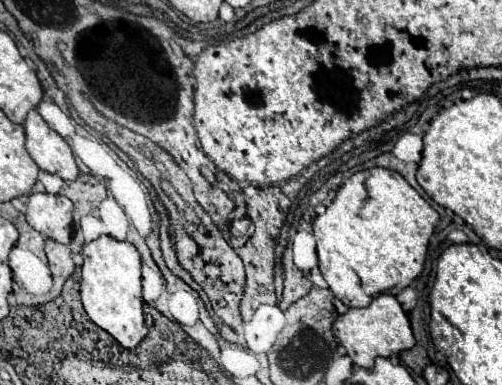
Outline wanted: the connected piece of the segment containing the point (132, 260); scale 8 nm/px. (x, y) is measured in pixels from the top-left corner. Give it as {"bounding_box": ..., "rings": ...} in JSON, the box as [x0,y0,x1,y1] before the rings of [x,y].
{"bounding_box":[81,235,147,349],"rings":[[[109,235],[83,245],[81,301],[95,325],[113,335],[125,349],[133,349],[147,335],[141,299],[141,259],[137,249],[127,241],[117,241]]]}

